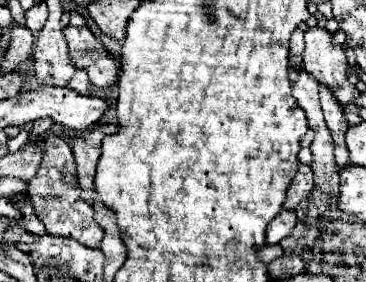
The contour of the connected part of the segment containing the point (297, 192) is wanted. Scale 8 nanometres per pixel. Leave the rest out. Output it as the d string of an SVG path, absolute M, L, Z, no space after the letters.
M299 165L299 171L293 179L293 183L289 185L287 191L287 199L283 203L285 209L295 209L313 189L313 169L311 165Z

